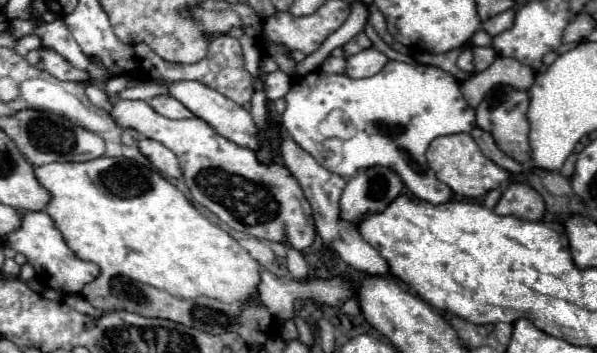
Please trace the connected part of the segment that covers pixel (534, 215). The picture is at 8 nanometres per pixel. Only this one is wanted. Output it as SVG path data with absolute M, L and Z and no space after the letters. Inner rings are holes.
M511 183L493 211L497 211L497 215L513 215L525 221L541 221L545 215L545 201L533 187Z

